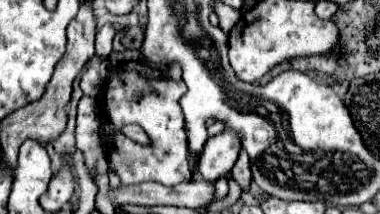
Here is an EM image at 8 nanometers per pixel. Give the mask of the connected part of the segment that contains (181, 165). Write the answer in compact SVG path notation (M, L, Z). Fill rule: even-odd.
M116 68L110 74L108 86L104 90L102 114L118 130L114 136L112 166L116 168L122 184L154 180L164 186L176 186L192 178L190 164L188 164L188 140L186 140L186 130L184 130L184 114L180 110L180 98L184 94L186 94L186 84L182 80L180 82L174 82L170 78L148 80L124 68ZM124 124L142 126L144 132L150 136L152 144L142 146L138 142L132 142L128 136L120 132Z

